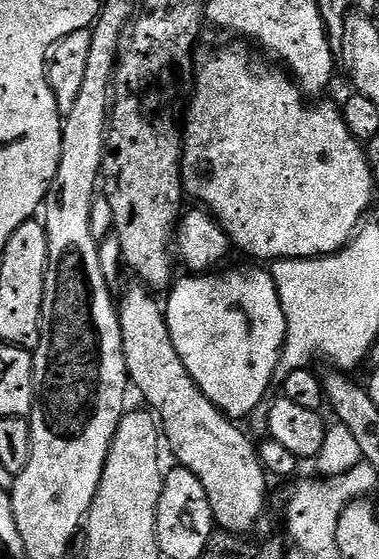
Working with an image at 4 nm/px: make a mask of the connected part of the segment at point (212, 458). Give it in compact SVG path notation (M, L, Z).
M146 286L131 287L118 302L119 327L123 330L123 352L127 366L128 380L143 394L148 408L157 416L162 438L171 446L175 454L174 462L180 467L188 467L201 481L205 489L205 497L209 497L209 505L213 509L216 524L222 530L236 533L247 533L247 530L258 521L267 507L267 482L269 476L259 460L258 446L242 431L238 422L232 421L201 393L201 389L193 381L189 369L185 369L185 361L173 349L173 337L169 337L167 317L154 294Z

